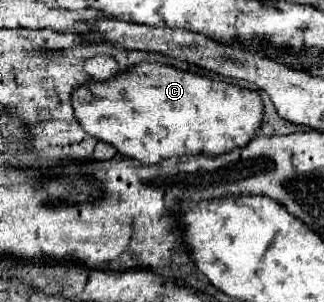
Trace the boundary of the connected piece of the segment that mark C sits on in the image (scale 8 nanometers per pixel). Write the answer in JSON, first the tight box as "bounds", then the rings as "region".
{"bounds":[72,62,264,164],"region":[[[142,62],[126,70],[118,78],[106,82],[92,80],[90,84],[80,86],[72,92],[72,106],[80,126],[90,136],[112,144],[126,158],[134,158],[146,164],[158,164],[160,160],[172,156],[218,156],[228,154],[234,148],[244,148],[250,144],[250,140],[262,126],[264,114],[262,98],[258,96],[258,92],[246,86],[210,80],[206,76],[178,70],[174,66],[158,62]]]}

